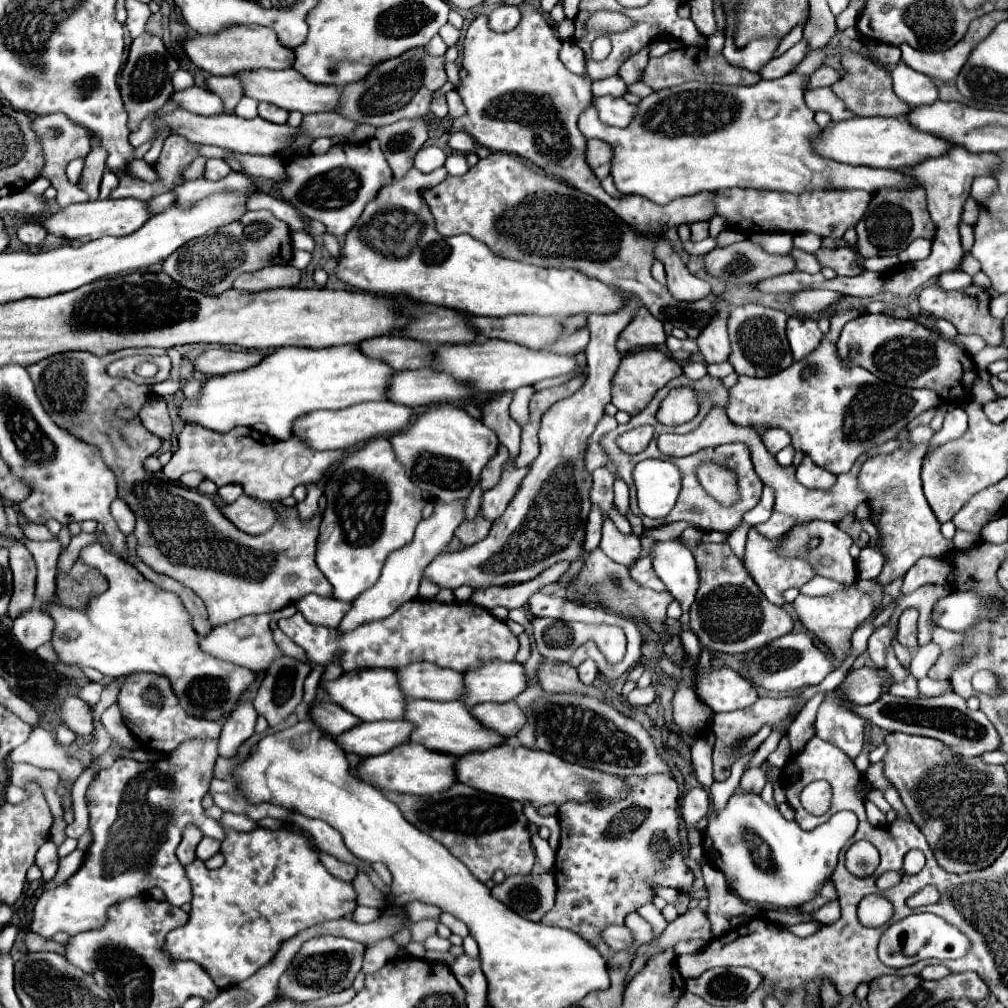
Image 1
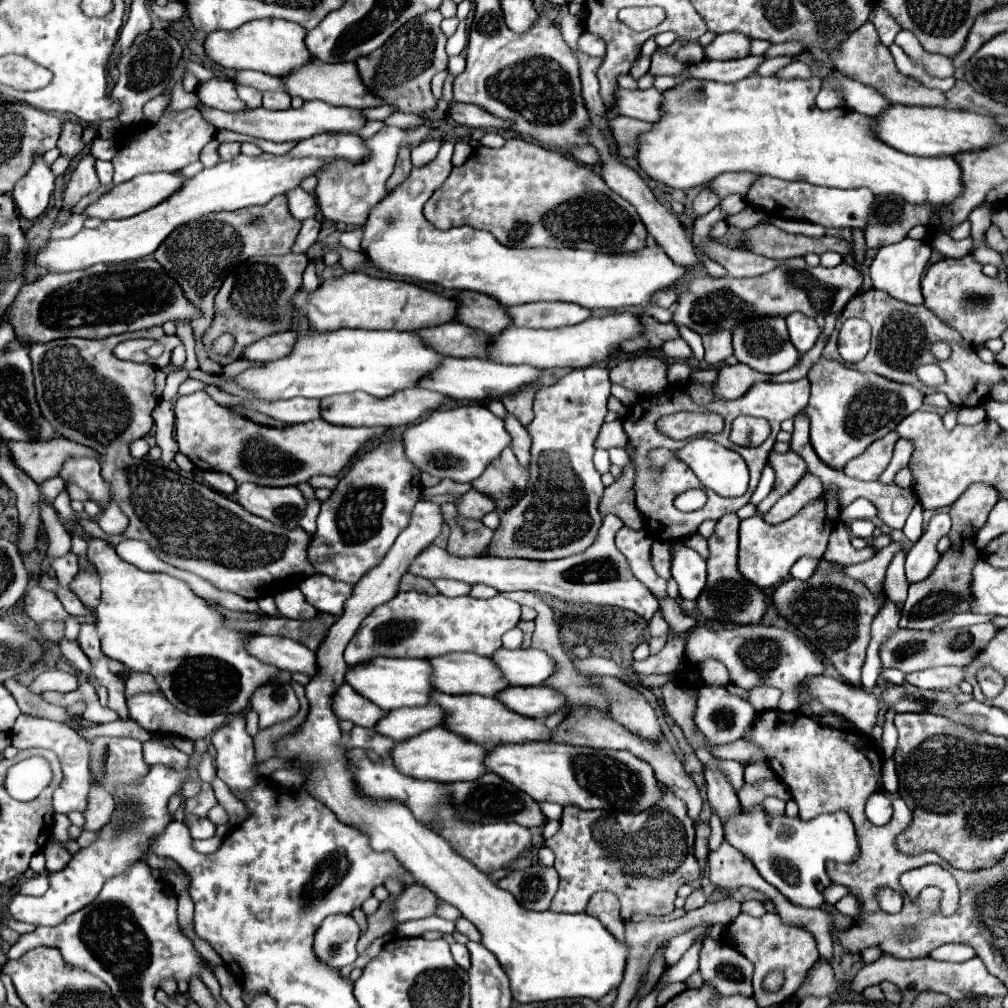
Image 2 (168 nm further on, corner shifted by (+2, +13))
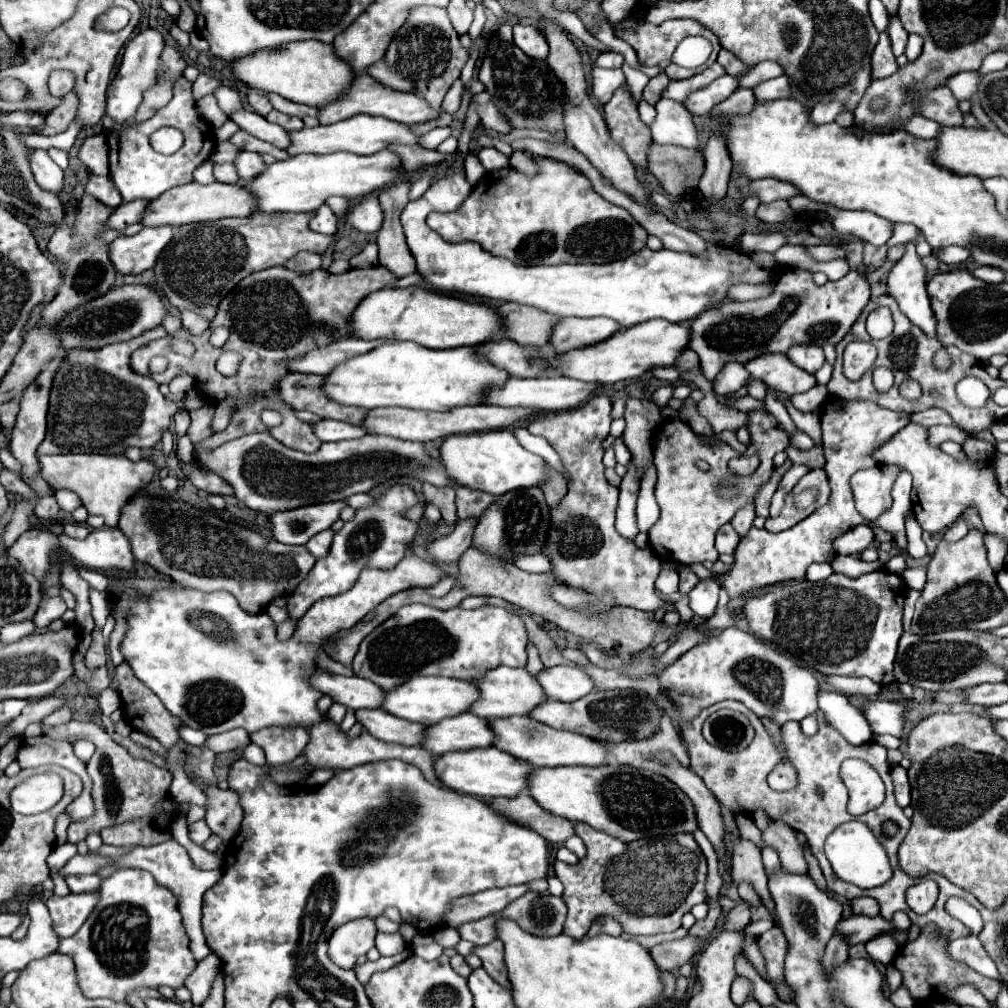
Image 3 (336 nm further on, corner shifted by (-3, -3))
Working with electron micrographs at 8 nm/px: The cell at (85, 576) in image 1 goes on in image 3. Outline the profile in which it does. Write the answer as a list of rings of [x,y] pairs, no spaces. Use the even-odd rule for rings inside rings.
[[[95,628],[93,632],[91,632],[91,646],[89,646],[89,650],[85,652],[85,664],[87,664],[87,668],[97,668],[97,666],[105,666],[105,660],[107,660],[107,656],[105,656],[105,648],[103,648],[103,644],[105,644],[105,640],[103,640],[103,634],[101,634],[101,630],[99,628]]]

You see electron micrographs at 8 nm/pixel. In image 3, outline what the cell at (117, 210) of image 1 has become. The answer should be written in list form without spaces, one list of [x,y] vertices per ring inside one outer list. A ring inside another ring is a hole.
[[[191,182],[183,186],[175,186],[155,200],[147,202],[147,208],[143,212],[141,224],[143,226],[183,226],[191,222],[207,222],[207,220],[219,220],[229,216],[251,216],[255,212],[255,202],[251,194],[245,192],[239,184],[221,184],[213,182],[209,186]]]

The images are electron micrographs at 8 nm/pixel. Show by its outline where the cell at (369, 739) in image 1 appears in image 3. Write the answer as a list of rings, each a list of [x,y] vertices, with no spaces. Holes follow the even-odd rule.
[[[461,712],[459,716],[445,718],[425,730],[421,748],[433,754],[443,754],[451,750],[471,750],[489,748],[493,744],[493,732],[485,718],[471,712]]]

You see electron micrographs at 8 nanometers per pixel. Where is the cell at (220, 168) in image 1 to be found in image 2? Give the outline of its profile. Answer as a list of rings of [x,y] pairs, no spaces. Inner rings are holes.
[[[228,142],[228,144],[220,144],[218,148],[218,154],[220,154],[220,160],[232,160],[240,154],[240,142]]]

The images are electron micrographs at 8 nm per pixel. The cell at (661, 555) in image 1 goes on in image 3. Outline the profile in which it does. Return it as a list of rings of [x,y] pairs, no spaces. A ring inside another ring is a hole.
[[[713,578],[701,580],[691,592],[689,592],[689,608],[693,614],[701,618],[711,618],[715,614],[719,600],[719,584]]]

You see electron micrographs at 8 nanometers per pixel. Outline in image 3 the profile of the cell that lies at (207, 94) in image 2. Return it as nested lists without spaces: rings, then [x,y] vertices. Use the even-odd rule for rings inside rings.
[[[239,108],[235,110],[233,114],[229,114],[229,118],[245,132],[249,132],[251,136],[259,138],[259,140],[265,140],[265,142],[271,142],[273,146],[277,148],[287,148],[289,144],[289,138],[287,138],[287,132],[271,122],[267,122],[263,116],[259,116],[257,112],[251,112],[251,110],[245,110],[245,108]]]

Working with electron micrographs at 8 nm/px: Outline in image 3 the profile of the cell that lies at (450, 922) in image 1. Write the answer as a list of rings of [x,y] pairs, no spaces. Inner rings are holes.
[[[493,940],[485,946],[475,946],[473,952],[481,958],[483,968],[489,972],[489,976],[493,980],[497,980],[499,984],[503,984],[505,988],[509,988],[507,970],[505,970],[505,964],[503,964],[503,944],[499,940]]]

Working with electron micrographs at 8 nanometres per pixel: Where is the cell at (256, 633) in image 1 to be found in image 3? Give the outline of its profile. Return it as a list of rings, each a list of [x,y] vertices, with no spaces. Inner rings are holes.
[[[319,668],[311,674],[309,684],[321,694],[331,696],[333,702],[339,702],[351,710],[379,708],[383,700],[381,688],[359,676],[339,676]]]

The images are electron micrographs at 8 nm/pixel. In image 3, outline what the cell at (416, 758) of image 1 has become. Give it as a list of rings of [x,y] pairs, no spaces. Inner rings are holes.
[[[491,746],[491,748],[447,752],[443,756],[437,756],[433,762],[433,770],[435,770],[437,778],[441,780],[441,784],[449,790],[479,796],[479,798],[495,798],[495,796],[511,798],[525,790],[525,786],[527,786],[525,776],[533,770],[533,766]]]

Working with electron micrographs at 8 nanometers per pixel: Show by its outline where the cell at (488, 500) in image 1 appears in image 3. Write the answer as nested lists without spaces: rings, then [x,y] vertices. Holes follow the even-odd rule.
[[[463,518],[455,524],[453,532],[431,542],[427,546],[427,552],[433,560],[437,562],[455,562],[459,560],[459,556],[471,546],[473,542],[473,530],[477,526],[477,518]]]

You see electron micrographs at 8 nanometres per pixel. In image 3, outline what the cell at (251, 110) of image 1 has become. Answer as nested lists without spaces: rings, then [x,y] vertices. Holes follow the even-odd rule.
[[[251,92],[251,94],[249,94],[249,104],[251,104],[251,108],[253,108],[257,114],[261,114],[261,116],[267,116],[267,114],[273,110],[271,102],[269,102],[267,96],[261,94],[261,92]]]

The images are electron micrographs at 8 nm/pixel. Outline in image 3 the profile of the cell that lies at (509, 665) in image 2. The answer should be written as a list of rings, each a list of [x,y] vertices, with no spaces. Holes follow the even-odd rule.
[[[555,666],[543,668],[535,676],[545,696],[559,702],[573,702],[593,690],[591,678],[579,666]]]

